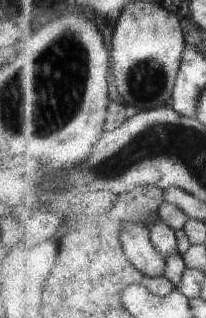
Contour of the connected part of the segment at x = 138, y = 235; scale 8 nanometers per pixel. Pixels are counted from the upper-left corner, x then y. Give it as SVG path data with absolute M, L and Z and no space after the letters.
M142 223L126 225L121 240L128 257L138 269L150 277L166 274L166 255L162 255L160 249L156 249L149 226Z

